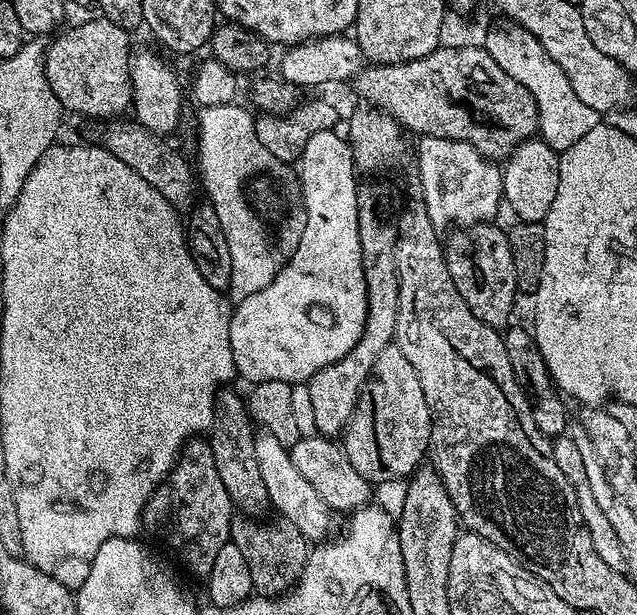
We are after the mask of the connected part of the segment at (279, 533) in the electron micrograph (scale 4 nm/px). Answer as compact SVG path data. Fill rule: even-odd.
M239 516L233 521L230 541L236 544L250 569L254 591L260 597L280 597L296 586L309 560L310 545L298 529L286 522L263 524L261 520Z

